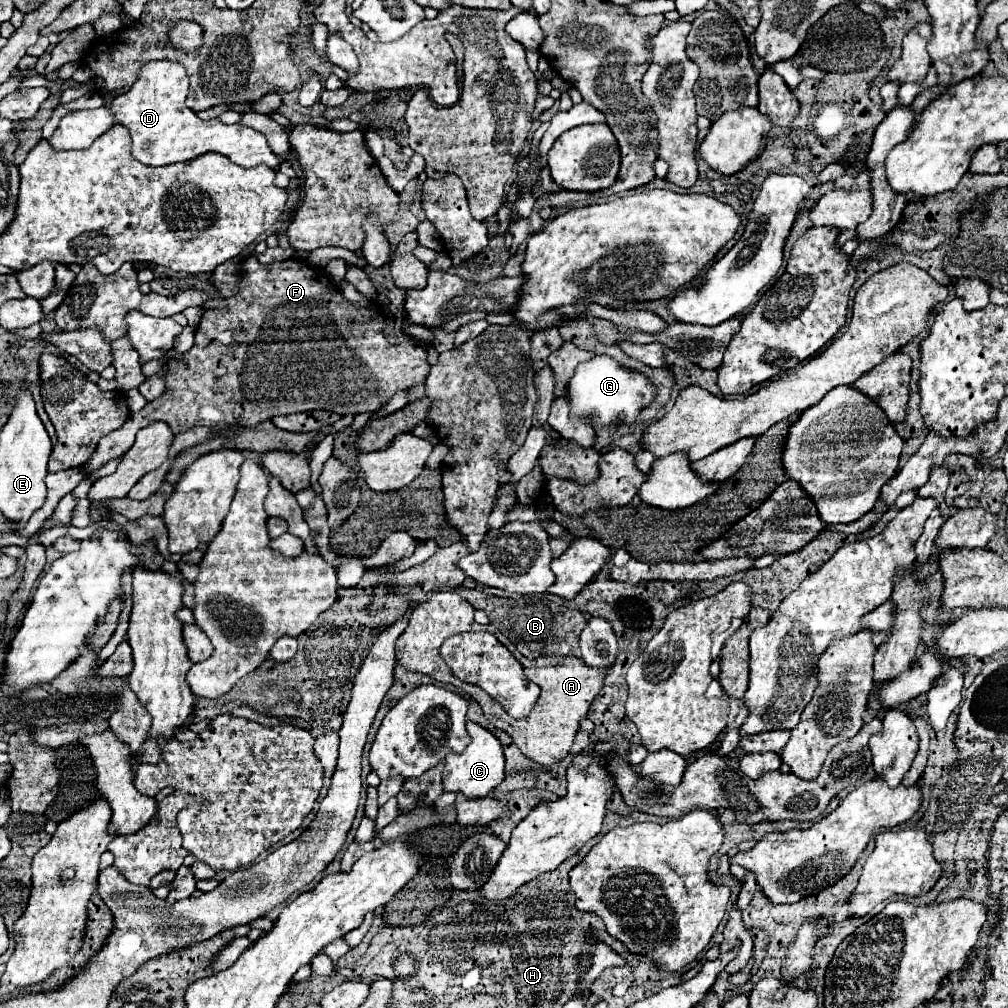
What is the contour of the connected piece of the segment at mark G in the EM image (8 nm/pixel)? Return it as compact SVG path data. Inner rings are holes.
M596 355L576 367L574 377L568 383L568 397L572 417L586 417L588 421L600 421L602 425L630 425L654 399L654 385L642 375L620 367L608 355Z

